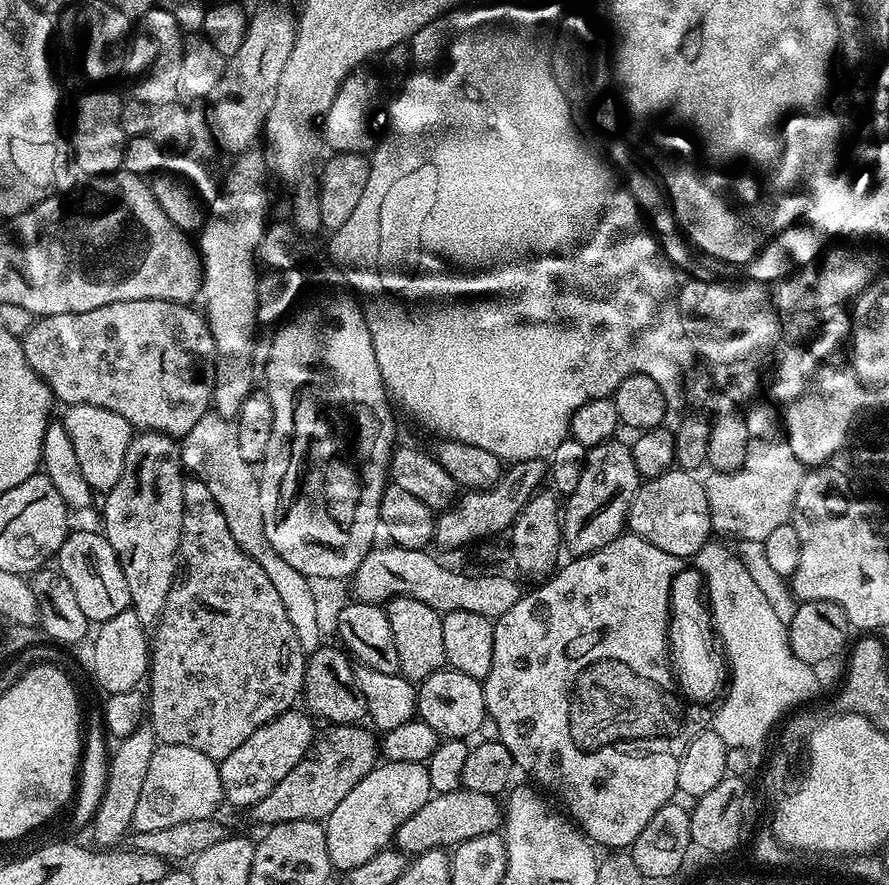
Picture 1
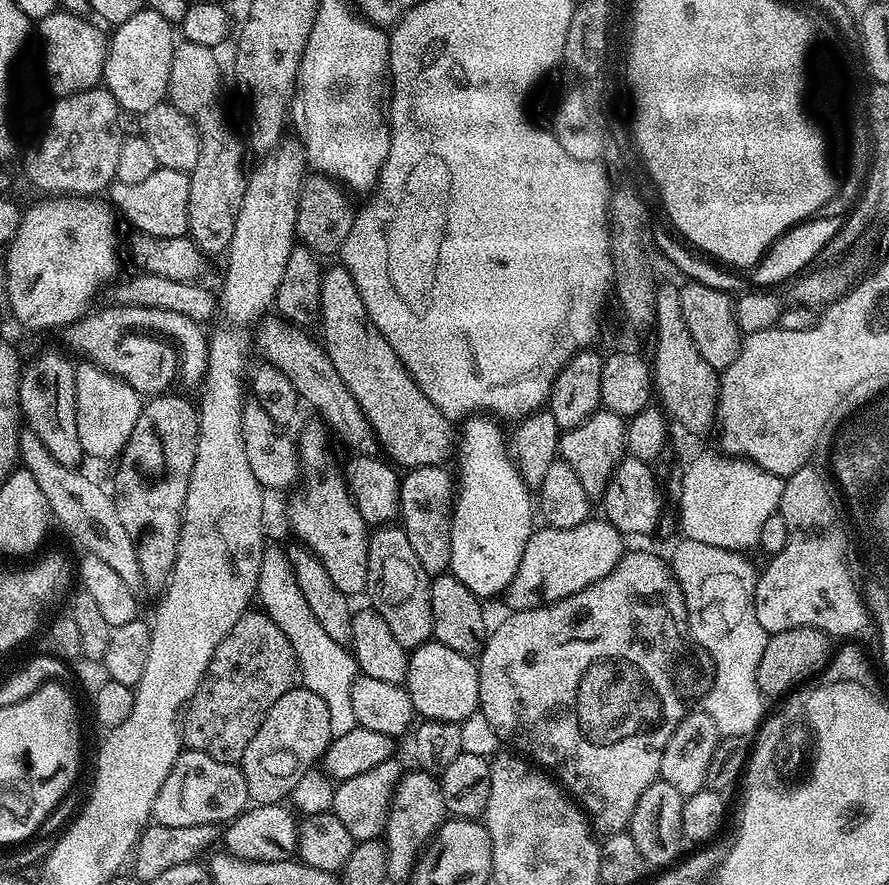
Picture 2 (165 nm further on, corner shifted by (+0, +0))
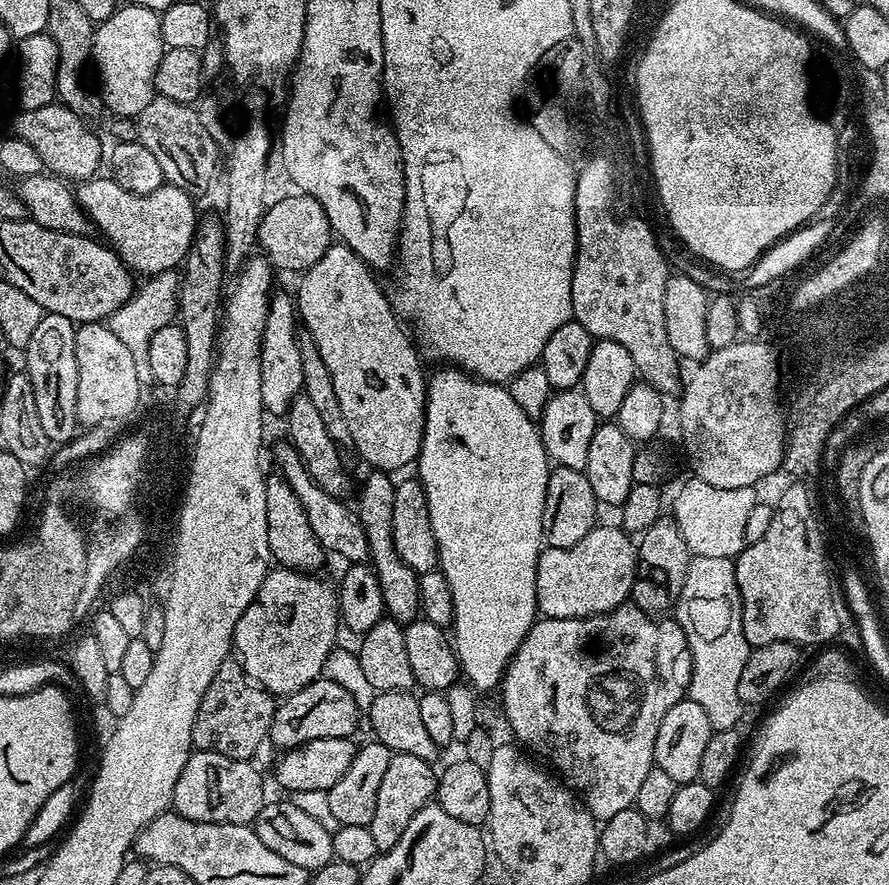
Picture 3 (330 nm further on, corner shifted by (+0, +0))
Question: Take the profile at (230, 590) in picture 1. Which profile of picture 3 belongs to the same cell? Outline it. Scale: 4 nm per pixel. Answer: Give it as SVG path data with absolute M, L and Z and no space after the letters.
M239 659L224 660L222 666L218 666L218 674L214 674L214 682L206 686L206 694L198 706L192 731L193 749L251 761L252 755L268 740L276 705L272 693L249 680Z

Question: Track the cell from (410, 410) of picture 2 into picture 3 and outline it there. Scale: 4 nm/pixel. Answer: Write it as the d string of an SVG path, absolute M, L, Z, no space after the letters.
M343 242L330 245L326 254L322 254L322 258L301 276L304 277L300 280L300 289L294 292L296 310L303 327L314 338L322 362L326 362L330 378L334 378L334 394L338 394L342 415L350 426L354 452L369 464L369 469L389 474L396 474L407 464L415 465L424 437L428 382L426 371L420 365L421 353L413 337L404 333L405 325L396 315L389 293L380 289L368 263Z

